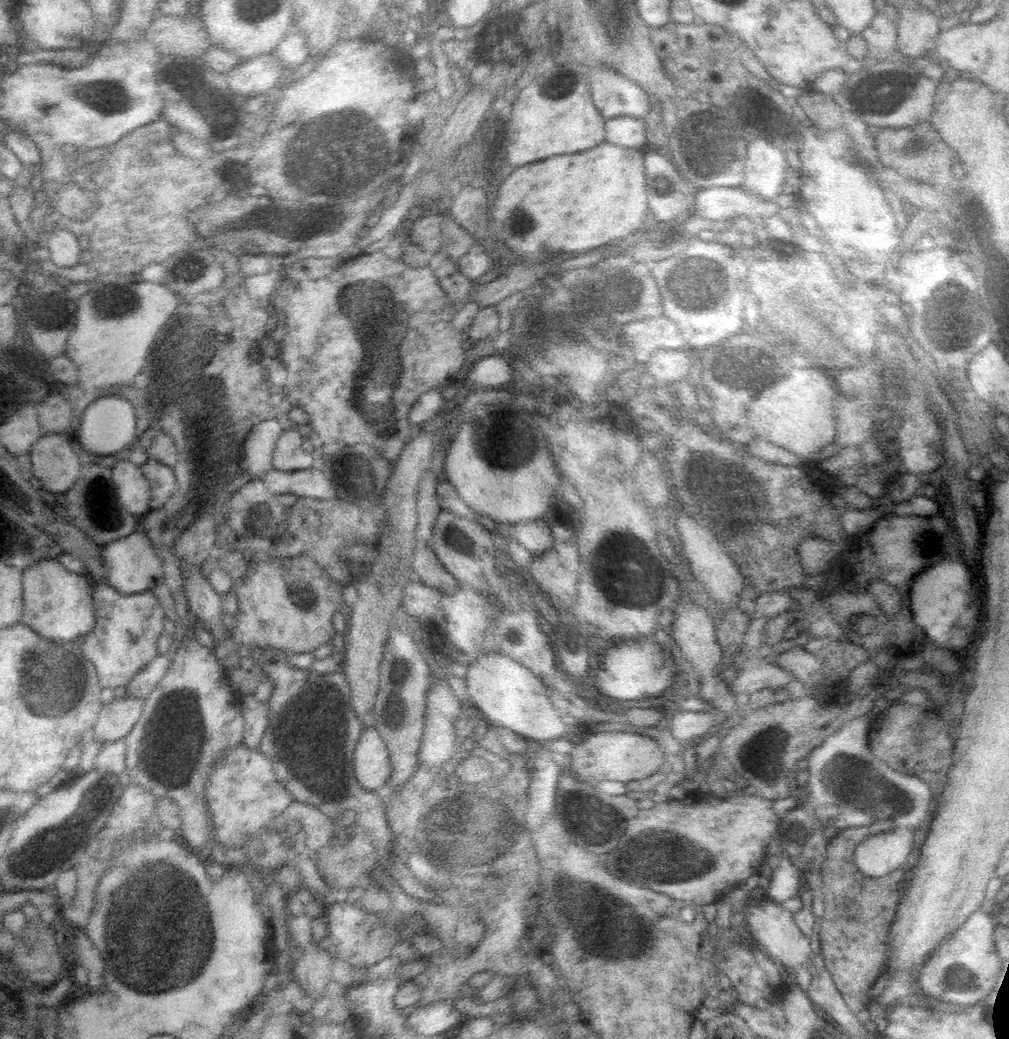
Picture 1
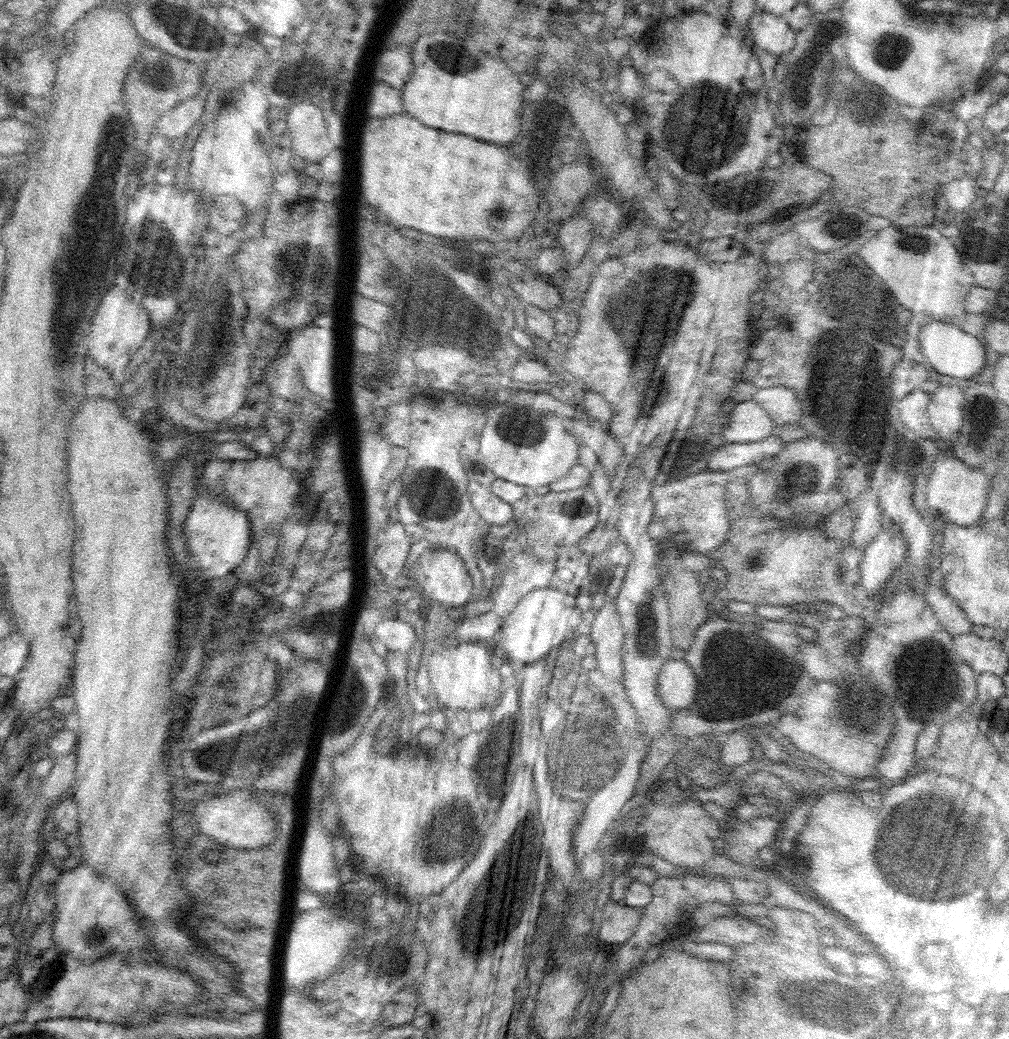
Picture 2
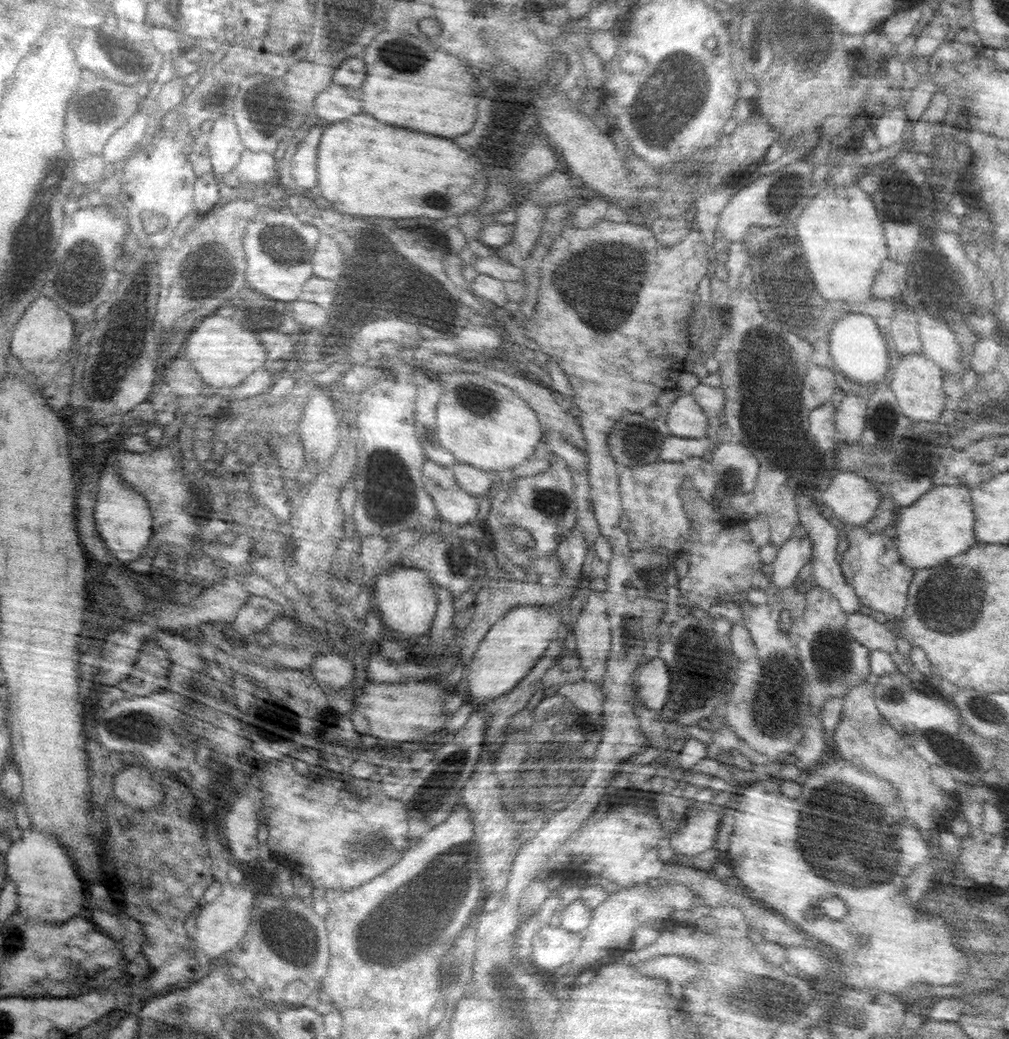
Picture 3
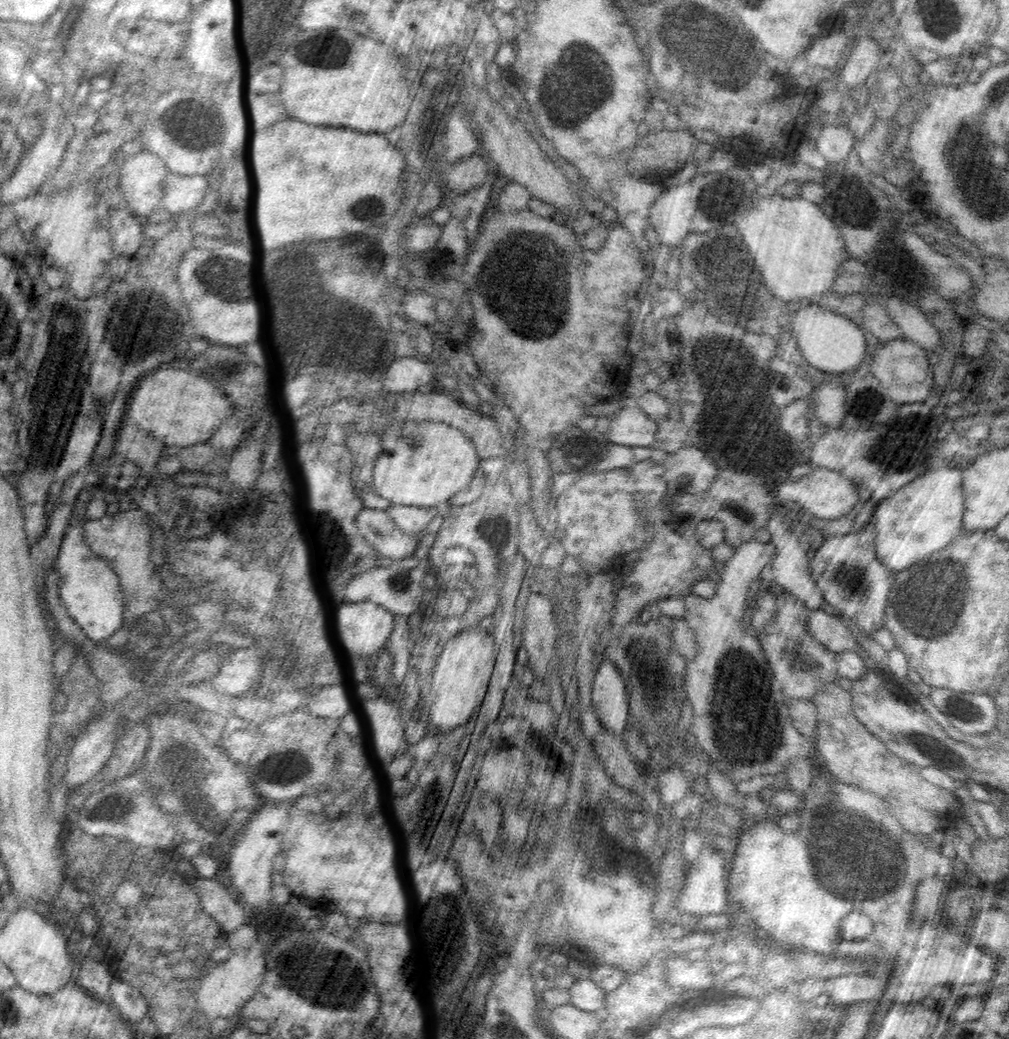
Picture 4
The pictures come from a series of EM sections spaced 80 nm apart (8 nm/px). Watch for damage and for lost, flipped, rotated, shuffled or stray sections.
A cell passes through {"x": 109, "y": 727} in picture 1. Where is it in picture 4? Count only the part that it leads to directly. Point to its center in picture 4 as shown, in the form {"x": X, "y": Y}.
{"x": 830, "y": 631}

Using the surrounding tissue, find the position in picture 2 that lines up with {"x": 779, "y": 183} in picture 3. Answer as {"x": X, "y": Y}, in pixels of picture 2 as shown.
{"x": 839, "y": 218}

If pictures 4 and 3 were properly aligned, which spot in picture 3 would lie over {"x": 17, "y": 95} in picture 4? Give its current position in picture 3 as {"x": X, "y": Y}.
{"x": 134, "y": 56}

